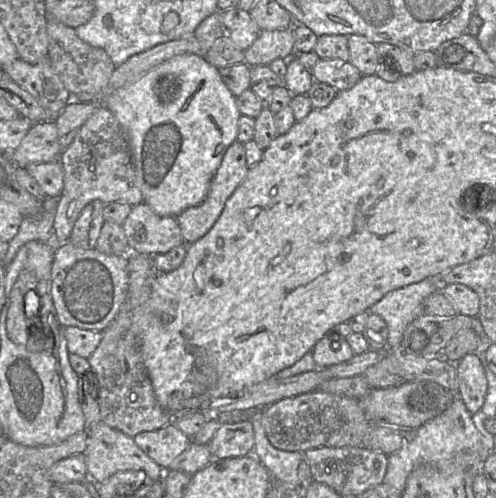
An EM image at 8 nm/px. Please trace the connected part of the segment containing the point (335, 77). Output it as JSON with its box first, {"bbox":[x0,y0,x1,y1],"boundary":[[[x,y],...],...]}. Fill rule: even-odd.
{"bbox":[311,58,361,91],"boundary":[[[319,58],[311,74],[314,81],[327,83],[338,91],[351,88],[361,78],[361,73],[349,60],[334,58]]]}

